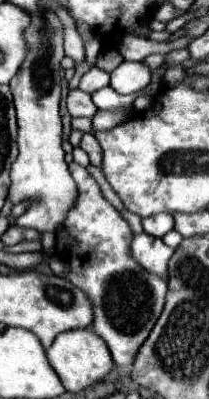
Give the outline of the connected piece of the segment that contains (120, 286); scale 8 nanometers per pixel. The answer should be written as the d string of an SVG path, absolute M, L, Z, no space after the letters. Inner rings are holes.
M70 163L70 173L78 185L78 201L66 219L66 229L76 239L76 247L68 257L68 279L90 299L94 309L92 327L106 341L114 363L128 369L134 363L138 347L142 347L162 313L168 281L144 271L128 255L132 231L126 219L122 219L122 215L104 199L100 185L88 169Z

